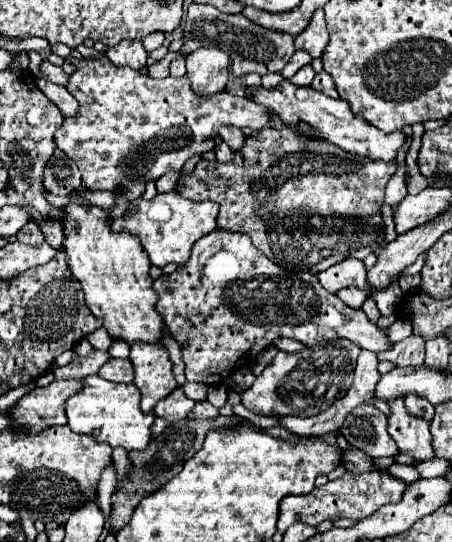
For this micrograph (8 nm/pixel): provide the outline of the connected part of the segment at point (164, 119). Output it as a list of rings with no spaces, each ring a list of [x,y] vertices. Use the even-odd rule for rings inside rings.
[[[104,55],[88,61],[88,59],[66,59],[76,65],[76,73],[70,75],[68,91],[80,103],[78,113],[70,119],[64,119],[58,131],[54,133],[56,147],[62,149],[70,159],[76,161],[82,181],[90,191],[110,191],[114,193],[118,187],[126,191],[126,197],[138,199],[142,197],[146,183],[156,181],[166,171],[180,171],[182,165],[192,155],[202,155],[214,149],[214,137],[218,137],[218,129],[222,125],[232,125],[238,129],[264,129],[270,125],[270,111],[246,97],[230,95],[222,91],[218,95],[210,95],[210,99],[202,99],[202,95],[194,95],[190,91],[190,79],[184,77],[166,77],[154,79],[150,75],[142,75],[130,67],[118,67],[110,63]]]

